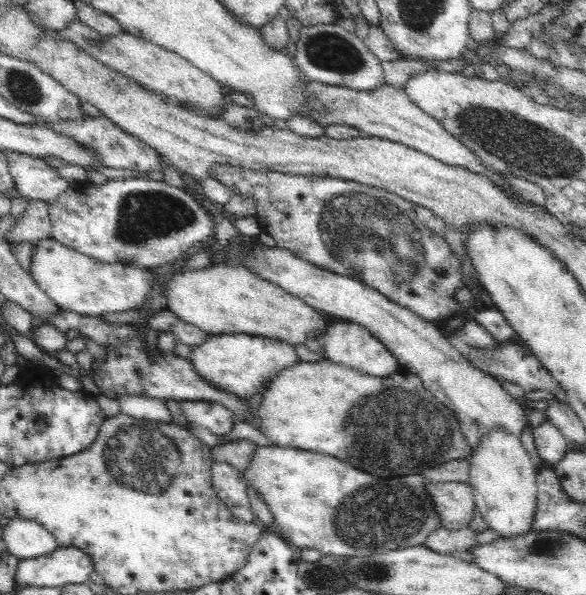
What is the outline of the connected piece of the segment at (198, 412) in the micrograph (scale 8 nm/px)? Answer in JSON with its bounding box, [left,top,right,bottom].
[178,401,235,435]

